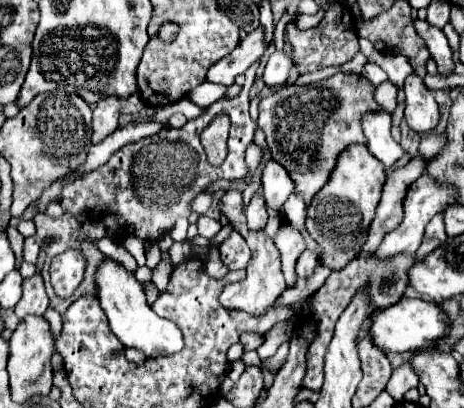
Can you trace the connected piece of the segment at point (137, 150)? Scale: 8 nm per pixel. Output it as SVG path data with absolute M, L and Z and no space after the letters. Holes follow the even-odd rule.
M241 87L241 93L237 97L233 97L233 99L223 97L219 101L215 101L213 105L209 105L207 109L203 109L203 113L197 119L187 121L185 139L167 139L167 131L165 131L161 135L153 135L153 137L145 137L137 143L129 143L129 145L121 147L117 153L113 153L113 157L105 165L87 173L83 179L77 179L75 183L67 185L59 197L59 203L65 213L59 219L51 219L45 213L39 213L33 219L37 225L37 233L33 237L25 239L25 253L23 253L27 263L35 263L39 259L41 243L47 237L55 239L55 243L47 249L49 257L45 259L45 265L41 271L41 277L47 287L47 295L51 299L51 307L59 315L65 315L67 307L75 299L89 295L89 293L97 295L95 271L105 261L109 261L109 257L97 249L99 239L111 237L111 239L119 241L119 239L127 237L129 233L133 233L135 237L139 237L143 241L143 245L147 245L153 239L169 233L179 217L189 217L193 213L193 209L191 209L193 197L203 193L213 181L241 179L247 173L245 147L253 141L255 127L257 127L257 123L249 117L249 93L245 93ZM221 111L225 111L231 119L231 131L229 131L229 139L227 139L229 155L219 167L213 167L207 163L205 151L199 141L199 133L207 127L207 123L213 119L213 115L217 115ZM69 247L81 247L89 265L87 265L85 279L79 285L79 289L68 301L61 301L55 295L51 281L49 281L49 263L55 253L67 251Z

